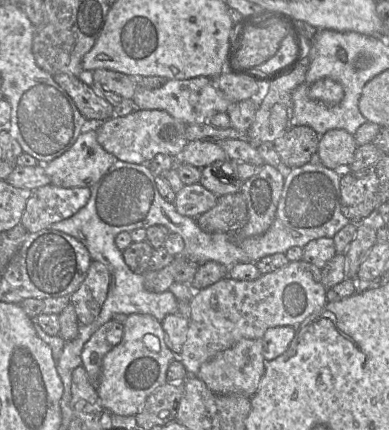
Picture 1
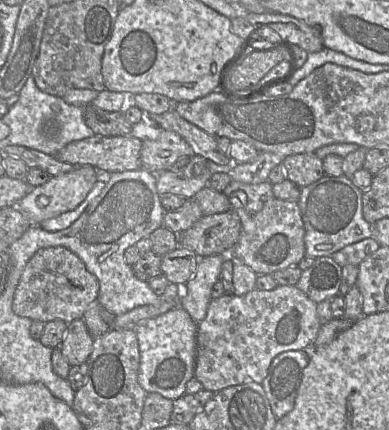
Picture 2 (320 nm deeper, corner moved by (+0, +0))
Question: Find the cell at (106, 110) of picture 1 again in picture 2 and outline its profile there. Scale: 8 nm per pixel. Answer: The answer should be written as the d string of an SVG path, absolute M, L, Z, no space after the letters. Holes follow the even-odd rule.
M89 104L83 107L86 125L95 135L113 137L131 135L132 124L125 118L122 111L106 111Z

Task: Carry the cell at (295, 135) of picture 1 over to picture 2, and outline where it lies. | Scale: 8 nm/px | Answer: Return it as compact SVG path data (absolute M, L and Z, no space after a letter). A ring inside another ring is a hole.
M315 153L295 154L283 158L286 178L299 188L308 186L325 175L322 160Z

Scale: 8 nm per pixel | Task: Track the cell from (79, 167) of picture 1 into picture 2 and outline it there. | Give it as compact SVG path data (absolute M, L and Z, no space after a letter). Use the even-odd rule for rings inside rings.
M78 166L74 170L51 177L45 184L31 188L16 205L27 218L30 226L39 226L47 219L57 217L75 209L87 196L94 184L100 179L100 172L92 166Z

